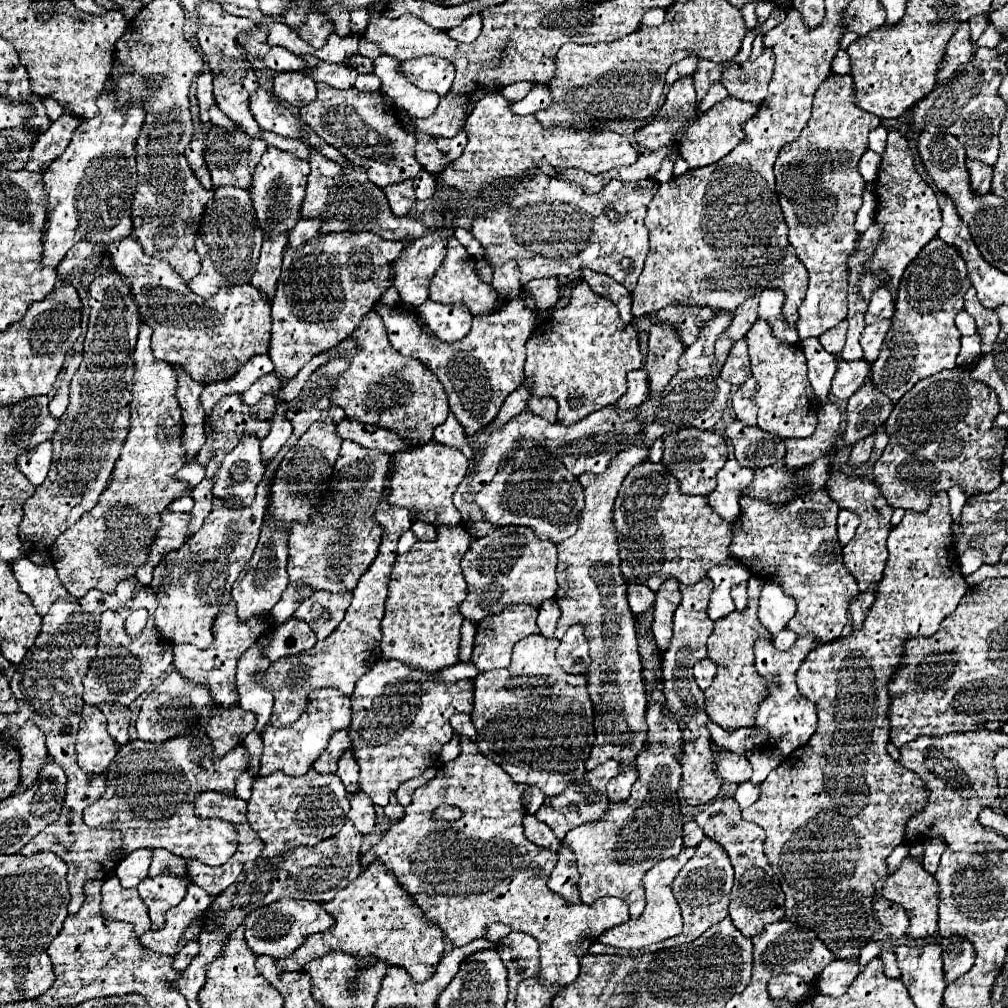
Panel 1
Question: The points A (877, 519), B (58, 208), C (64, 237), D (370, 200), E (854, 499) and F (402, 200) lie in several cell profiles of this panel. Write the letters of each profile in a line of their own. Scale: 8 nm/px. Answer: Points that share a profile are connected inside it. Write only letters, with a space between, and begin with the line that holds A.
A E
B C
D
F

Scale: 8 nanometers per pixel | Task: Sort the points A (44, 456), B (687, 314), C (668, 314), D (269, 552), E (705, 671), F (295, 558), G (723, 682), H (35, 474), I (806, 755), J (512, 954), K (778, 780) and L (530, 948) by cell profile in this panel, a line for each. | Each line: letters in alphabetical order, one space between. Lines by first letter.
A H
B C
D
E
F
G
I K
J L

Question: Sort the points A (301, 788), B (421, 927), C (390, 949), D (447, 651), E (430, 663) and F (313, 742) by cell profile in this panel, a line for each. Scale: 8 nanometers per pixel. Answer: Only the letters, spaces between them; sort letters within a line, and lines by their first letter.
A
B C
D E
F

